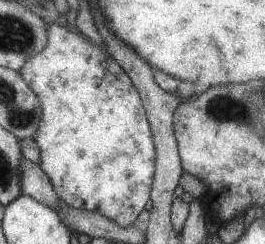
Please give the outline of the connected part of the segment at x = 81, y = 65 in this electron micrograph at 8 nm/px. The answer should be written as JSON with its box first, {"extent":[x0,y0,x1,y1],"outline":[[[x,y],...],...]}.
{"extent":[17,21,155,227],"outline":[[[62,21],[53,25],[47,25],[47,44],[40,53],[34,53],[34,57],[30,57],[23,68],[17,71],[22,80],[30,90],[38,97],[40,103],[41,119],[38,125],[38,131],[31,139],[38,145],[40,157],[38,159],[38,167],[48,177],[50,184],[56,195],[60,197],[64,204],[72,209],[85,210],[88,212],[98,213],[102,217],[106,217],[108,221],[116,223],[118,227],[128,227],[133,225],[139,213],[144,209],[146,202],[150,199],[149,192],[152,184],[154,172],[155,148],[152,140],[152,133],[145,115],[142,101],[140,100],[137,90],[132,86],[130,79],[126,73],[111,59],[106,52],[100,50],[93,41],[84,37],[80,33],[73,33],[63,24]]]}

